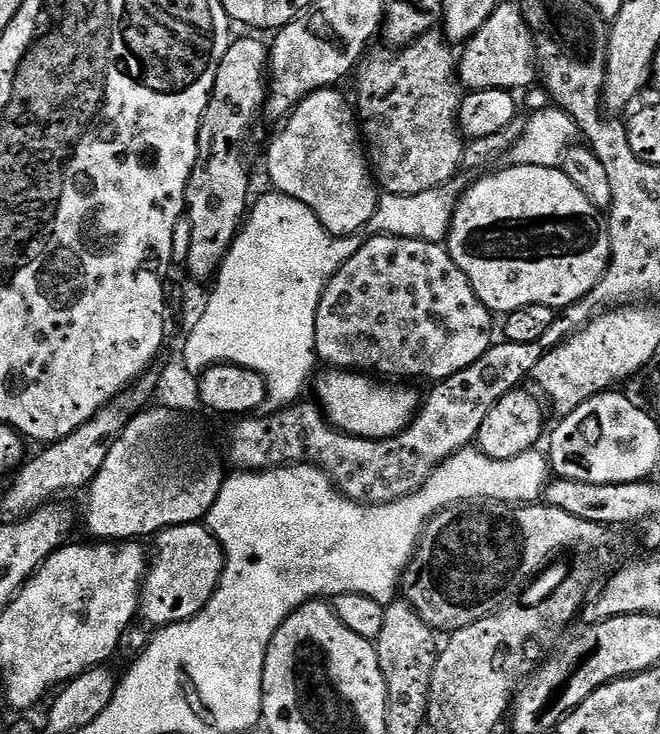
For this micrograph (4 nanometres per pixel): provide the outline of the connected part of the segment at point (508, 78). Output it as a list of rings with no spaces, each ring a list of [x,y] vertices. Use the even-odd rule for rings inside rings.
[[[497,3],[495,10],[486,18],[484,25],[477,30],[472,39],[463,45],[463,52],[458,58],[458,79],[465,89],[477,92],[478,90],[494,90],[495,88],[528,88],[538,80],[538,65],[536,63],[536,38],[531,26],[526,22],[524,9],[519,3]]]

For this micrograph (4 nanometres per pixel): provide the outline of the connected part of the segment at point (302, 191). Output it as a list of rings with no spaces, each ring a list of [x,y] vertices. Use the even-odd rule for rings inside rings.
[[[335,87],[323,88],[307,96],[296,105],[291,116],[287,117],[284,129],[272,140],[268,148],[266,171],[275,191],[302,202],[322,222],[322,226],[333,236],[352,236],[363,230],[370,218],[374,218],[376,207],[380,204],[376,178],[372,174],[366,145],[358,123],[358,117],[350,107],[350,100]]]

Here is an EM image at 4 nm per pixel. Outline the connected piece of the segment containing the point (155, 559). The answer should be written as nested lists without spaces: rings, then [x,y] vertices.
[[[203,523],[165,528],[164,531],[156,533],[154,543],[156,543],[156,550],[152,552],[148,575],[140,591],[139,615],[145,616],[150,623],[156,624],[157,629],[162,629],[167,628],[169,624],[194,618],[207,606],[224,573],[224,547]]]

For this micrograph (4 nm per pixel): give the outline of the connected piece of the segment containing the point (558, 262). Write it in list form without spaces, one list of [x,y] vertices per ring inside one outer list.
[[[512,164],[507,166],[501,172],[496,172],[493,176],[484,176],[477,184],[472,185],[464,194],[456,200],[456,209],[452,212],[452,225],[448,231],[446,247],[450,258],[466,274],[474,294],[493,314],[507,314],[518,310],[522,306],[550,306],[557,310],[563,310],[574,302],[578,302],[595,284],[599,284],[600,279],[604,276],[604,271],[608,268],[608,260],[612,257],[610,250],[610,238],[608,237],[608,224],[602,217],[601,209],[593,206],[590,198],[570,182],[570,178],[560,168],[547,168],[546,166],[526,166],[525,164]]]

